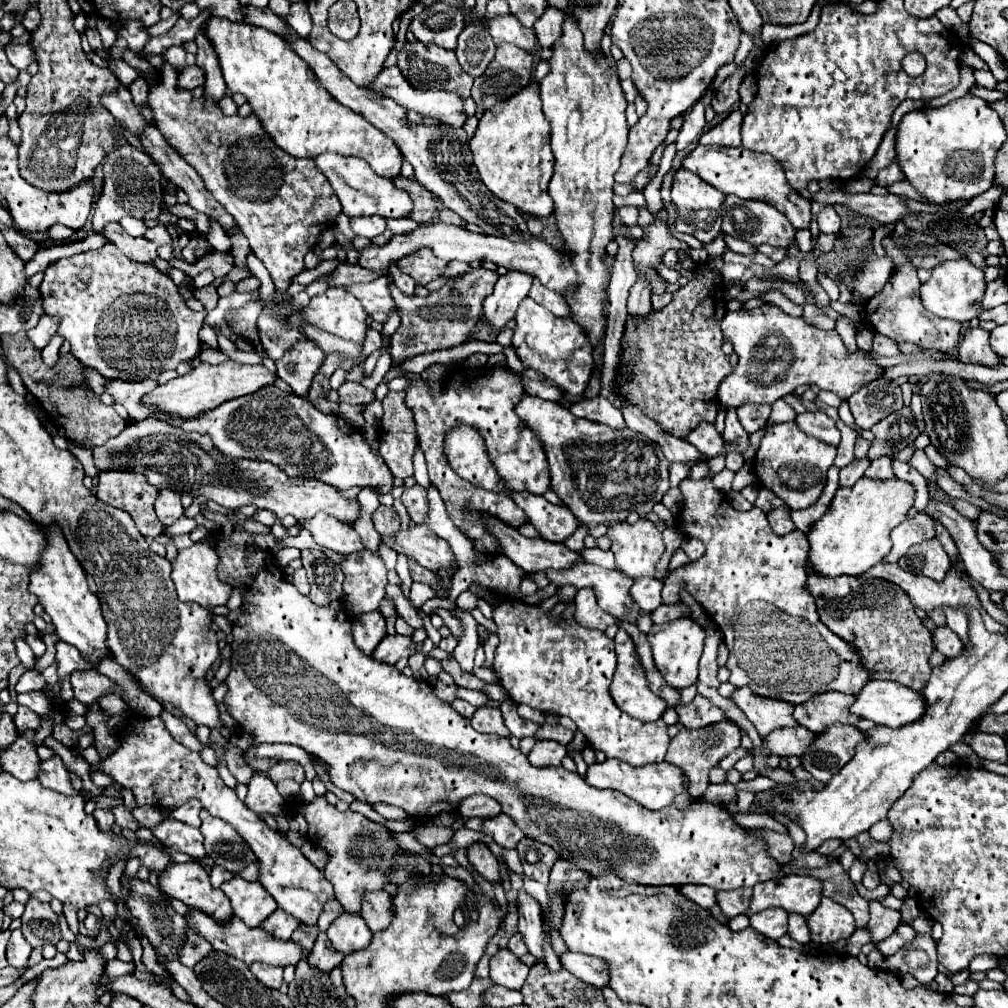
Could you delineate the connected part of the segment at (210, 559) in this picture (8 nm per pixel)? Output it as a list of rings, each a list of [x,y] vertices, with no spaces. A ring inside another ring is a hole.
[[[197,542],[185,550],[179,550],[179,556],[173,560],[173,572],[171,572],[179,600],[195,602],[205,610],[213,610],[215,606],[225,606],[233,588],[219,580],[217,570],[219,570],[219,556],[215,548],[211,548],[209,544]]]

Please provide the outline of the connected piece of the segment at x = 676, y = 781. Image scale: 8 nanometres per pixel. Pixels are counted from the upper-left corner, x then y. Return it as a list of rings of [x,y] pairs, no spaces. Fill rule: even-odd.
[[[605,760],[601,764],[591,764],[585,780],[595,788],[619,790],[625,796],[633,798],[637,804],[651,808],[651,810],[661,810],[661,808],[669,806],[677,794],[685,792],[685,784],[683,784],[685,772],[681,772],[681,768],[673,768],[673,764],[669,764],[669,762],[647,764],[647,766],[635,768],[635,766],[621,762],[621,760]]]

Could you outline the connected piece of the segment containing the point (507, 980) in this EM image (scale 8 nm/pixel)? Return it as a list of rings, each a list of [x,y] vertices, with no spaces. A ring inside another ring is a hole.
[[[499,950],[491,958],[491,980],[495,984],[501,984],[511,990],[521,990],[527,974],[529,974],[529,966],[525,966],[509,950]]]

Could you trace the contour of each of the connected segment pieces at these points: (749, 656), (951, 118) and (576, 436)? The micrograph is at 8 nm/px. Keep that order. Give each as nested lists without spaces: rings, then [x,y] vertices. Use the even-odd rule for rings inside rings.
[[[687,476],[679,484],[679,490],[683,494],[683,508],[675,516],[675,528],[683,536],[701,540],[707,550],[699,560],[693,560],[669,574],[661,590],[663,604],[681,604],[679,588],[687,588],[687,592],[703,606],[713,624],[717,624],[723,632],[723,642],[729,648],[729,660],[725,664],[731,672],[729,682],[737,688],[747,686],[759,696],[779,698],[793,704],[807,702],[811,696],[829,690],[857,694],[861,690],[861,684],[867,682],[867,672],[861,670],[857,654],[847,642],[837,636],[835,648],[831,648],[817,628],[823,624],[817,616],[815,600],[805,588],[805,560],[809,552],[807,536],[801,530],[777,536],[771,530],[765,512],[761,512],[759,508],[751,508],[747,512],[735,510],[725,500],[723,492],[719,492],[711,484],[711,478],[693,480]]]
[[[967,94],[939,108],[907,112],[897,126],[895,154],[897,164],[901,164],[901,172],[905,174],[905,180],[911,182],[911,186],[923,198],[933,204],[949,204],[955,200],[969,200],[993,186],[993,158],[1005,138],[1007,136],[1003,130],[1003,122],[999,120],[997,112],[991,110],[985,100]]]
[[[531,394],[521,396],[515,414],[543,444],[551,470],[551,490],[573,512],[579,524],[591,526],[595,520],[621,522],[629,512],[645,518],[653,504],[669,490],[669,462],[661,448],[629,428],[611,430],[605,424],[573,416],[557,402]]]

